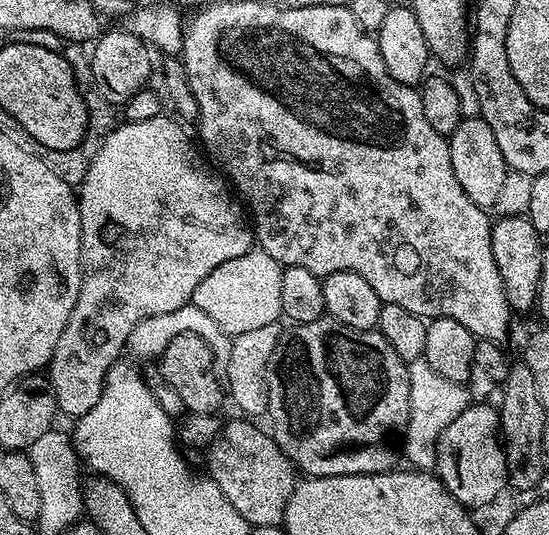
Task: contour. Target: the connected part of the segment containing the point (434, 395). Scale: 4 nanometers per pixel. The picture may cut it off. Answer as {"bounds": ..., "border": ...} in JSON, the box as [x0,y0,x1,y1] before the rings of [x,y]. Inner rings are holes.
{"bounds":[401,360,472,470],"border":[[[412,360],[408,363],[409,374],[409,414],[407,422],[401,432],[401,456],[408,460],[410,467],[415,470],[434,469],[437,458],[437,442],[441,434],[445,434],[445,426],[461,414],[468,404],[472,403],[464,385],[449,382],[449,378],[441,378],[427,360]]]}

